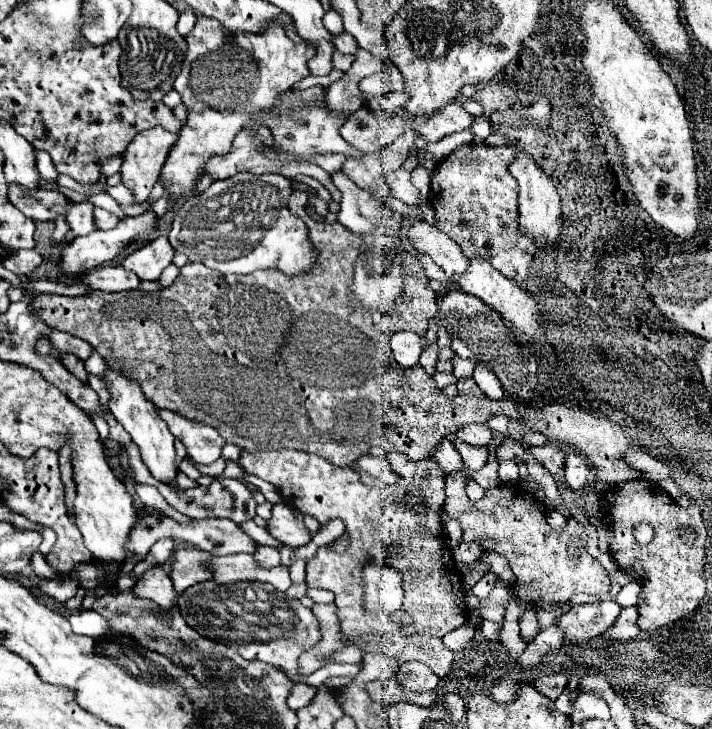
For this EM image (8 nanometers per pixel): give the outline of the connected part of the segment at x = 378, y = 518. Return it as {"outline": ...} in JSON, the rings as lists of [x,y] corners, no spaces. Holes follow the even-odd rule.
{"outline":[[[242,452],[240,464],[246,472],[274,484],[282,494],[282,500],[302,514],[314,516],[320,524],[328,524],[334,518],[344,522],[344,534],[350,536],[348,550],[336,554],[332,542],[320,546],[318,554],[306,564],[306,582],[310,588],[330,590],[336,596],[338,618],[346,640],[354,642],[364,652],[396,658],[400,664],[410,660],[422,662],[436,676],[444,678],[449,674],[456,654],[444,646],[442,638],[466,622],[460,574],[450,548],[444,544],[444,526],[440,518],[444,506],[444,470],[432,456],[412,462],[402,452],[388,452],[386,458],[398,476],[398,482],[382,488],[362,484],[360,474],[354,468],[334,466],[308,452]],[[362,558],[369,562],[365,565],[375,565],[377,579],[387,568],[402,574],[402,610],[386,612],[385,618],[378,618],[364,608]],[[376,630],[378,634],[372,644],[358,642],[360,636]]]}

